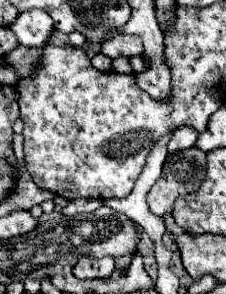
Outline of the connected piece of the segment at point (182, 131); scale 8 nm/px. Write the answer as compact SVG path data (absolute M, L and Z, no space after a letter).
M178 128L172 136L172 140L168 142L168 152L174 154L174 152L180 152L182 148L192 148L196 144L196 138L198 138L198 132L192 130L192 128Z

